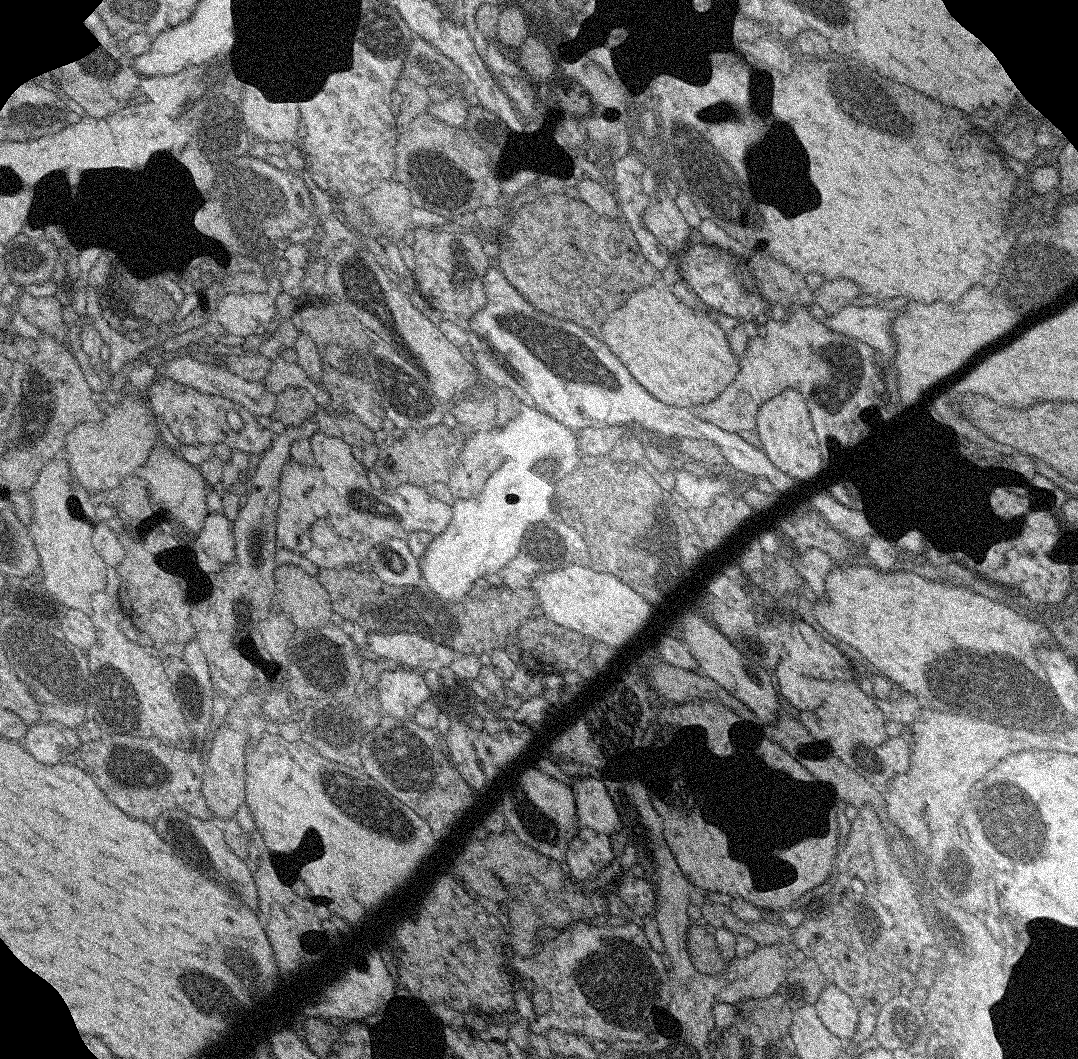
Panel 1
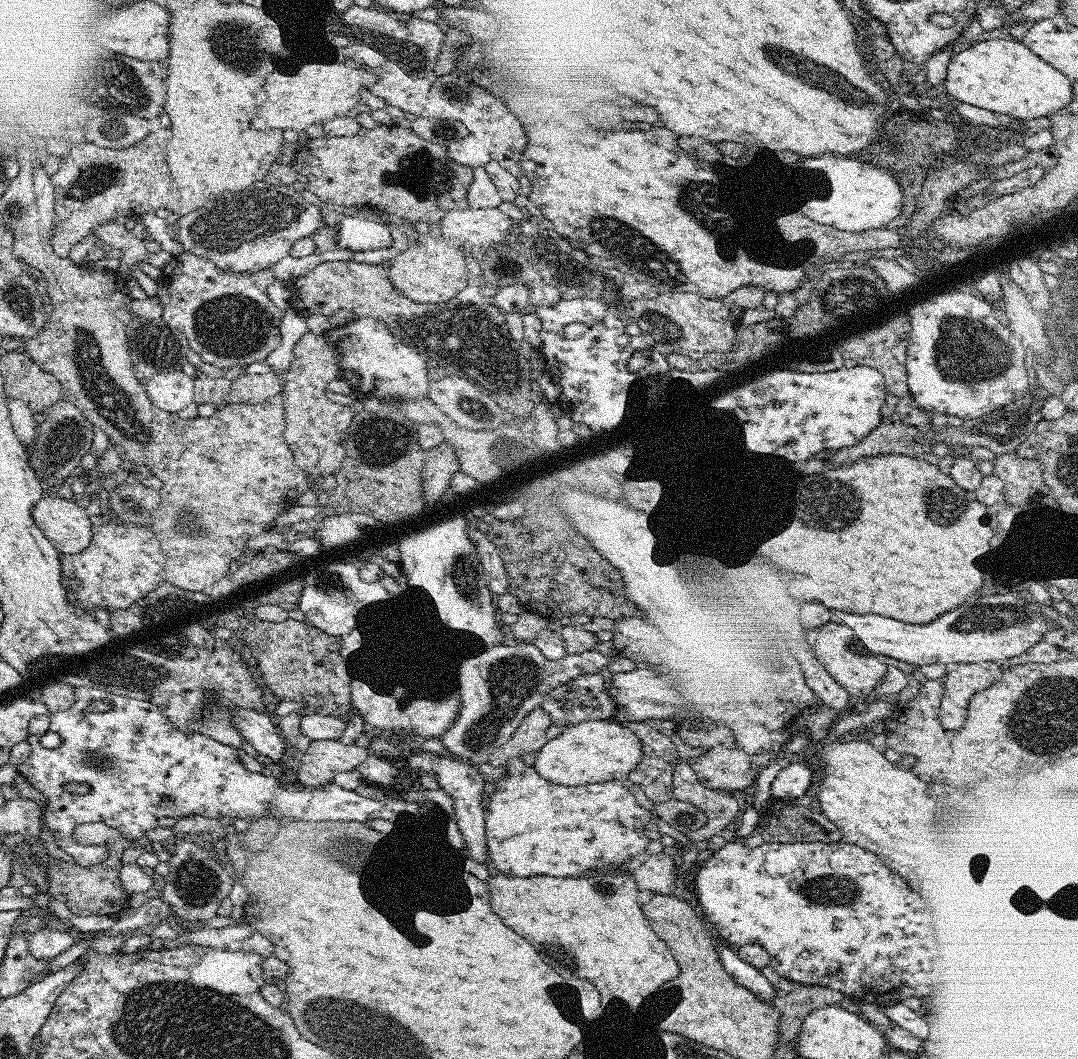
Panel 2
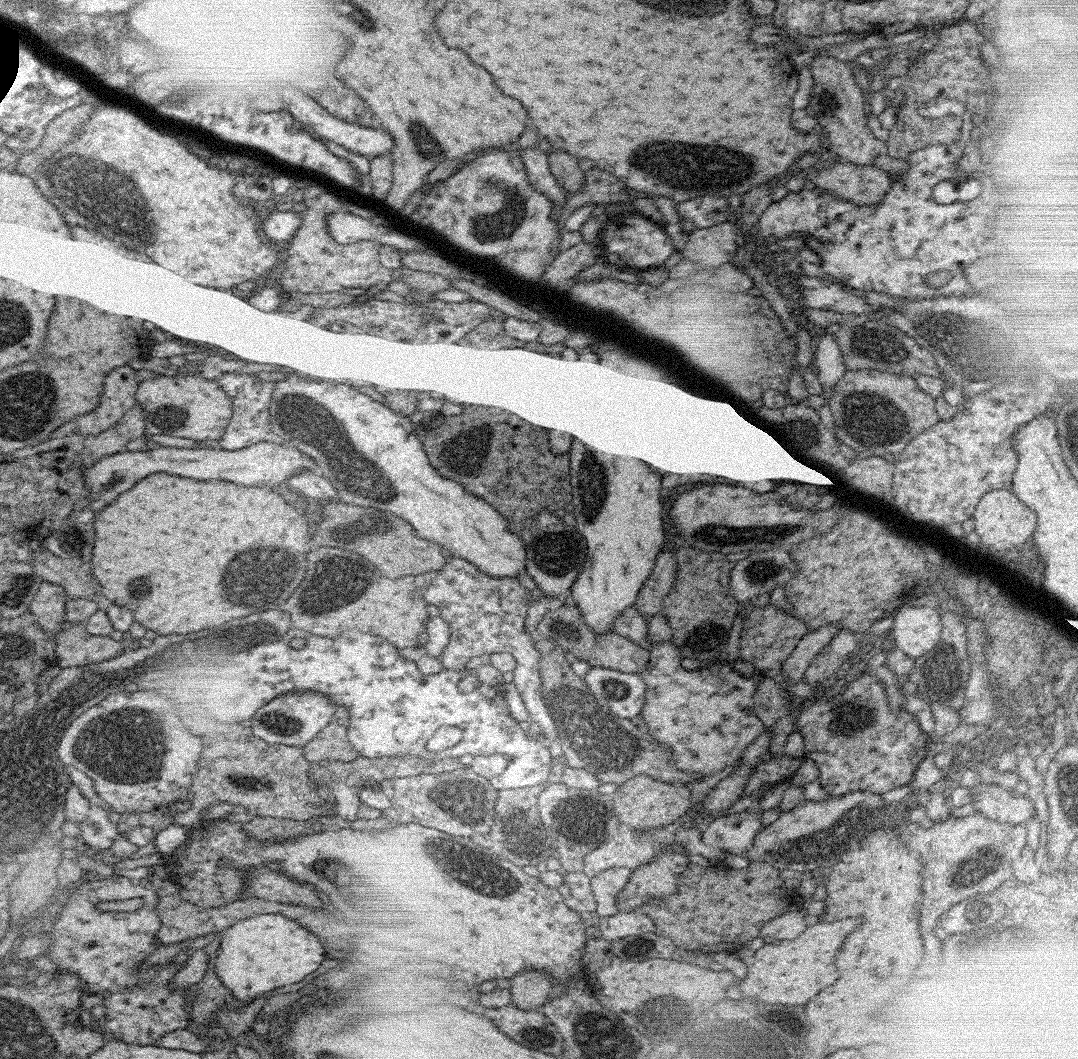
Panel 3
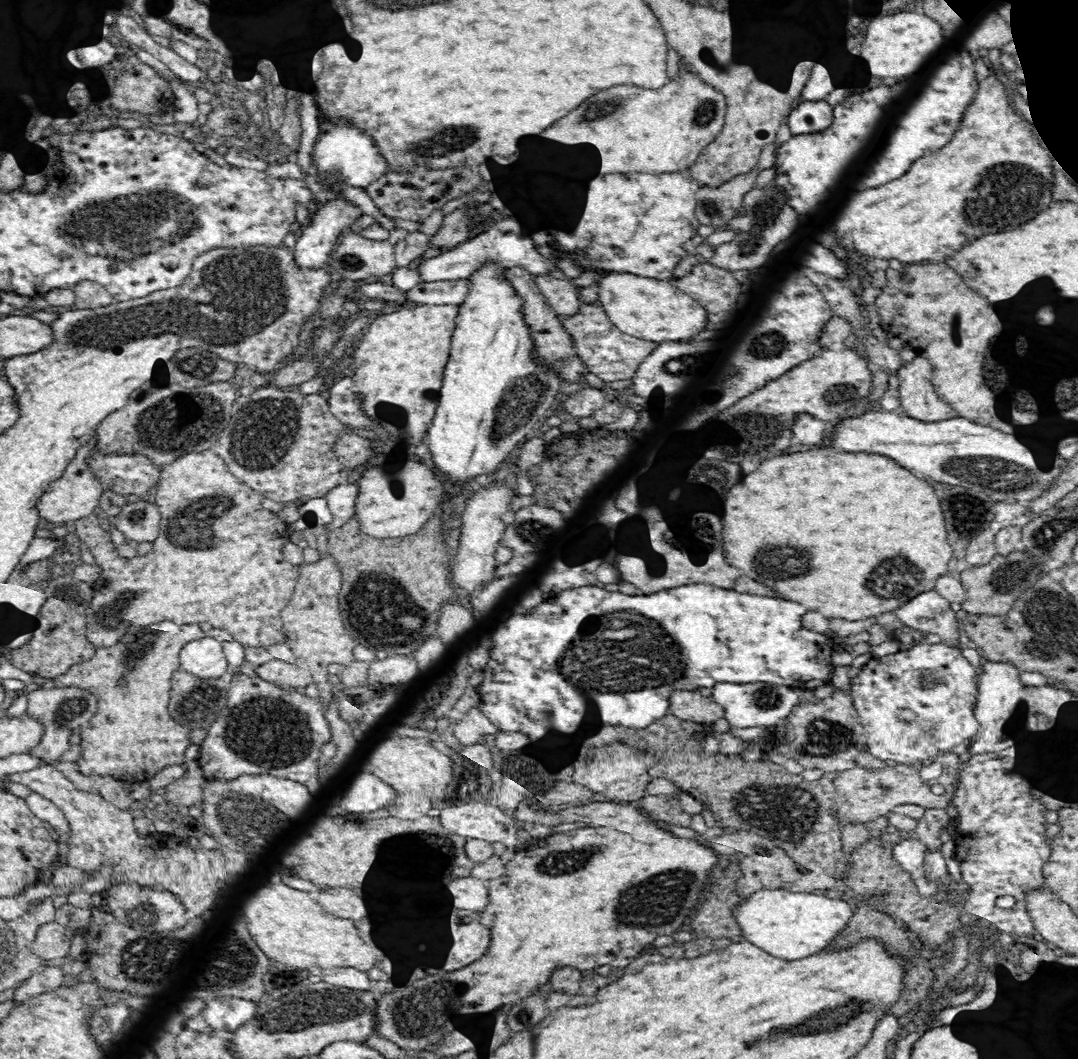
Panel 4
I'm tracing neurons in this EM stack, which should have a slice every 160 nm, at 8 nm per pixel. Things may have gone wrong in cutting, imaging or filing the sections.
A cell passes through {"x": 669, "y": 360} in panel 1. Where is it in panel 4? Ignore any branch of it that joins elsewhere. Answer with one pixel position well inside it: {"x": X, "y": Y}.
{"x": 401, "y": 366}

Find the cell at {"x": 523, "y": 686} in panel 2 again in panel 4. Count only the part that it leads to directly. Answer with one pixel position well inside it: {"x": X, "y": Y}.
{"x": 555, "y": 352}

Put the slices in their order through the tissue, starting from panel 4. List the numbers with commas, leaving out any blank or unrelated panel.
4, 2, 3, 1

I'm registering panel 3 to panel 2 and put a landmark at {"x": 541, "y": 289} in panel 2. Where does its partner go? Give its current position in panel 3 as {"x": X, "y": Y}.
{"x": 542, "y": 799}

